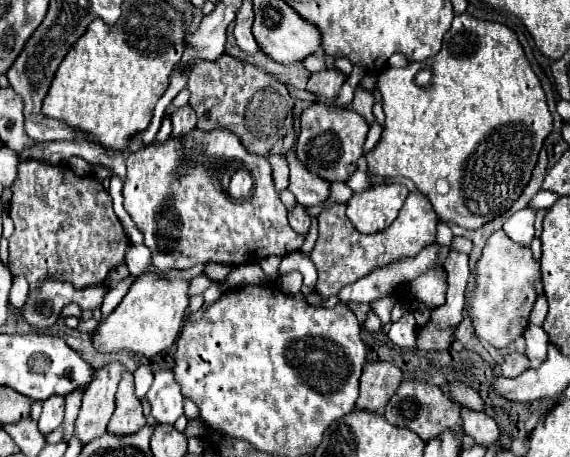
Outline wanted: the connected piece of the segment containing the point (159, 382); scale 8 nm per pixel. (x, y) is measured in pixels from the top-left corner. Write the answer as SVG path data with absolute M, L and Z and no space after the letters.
M160 369L154 375L154 383L146 395L150 403L150 415L156 423L174 425L174 421L182 415L182 393L180 385L176 385L170 369Z

